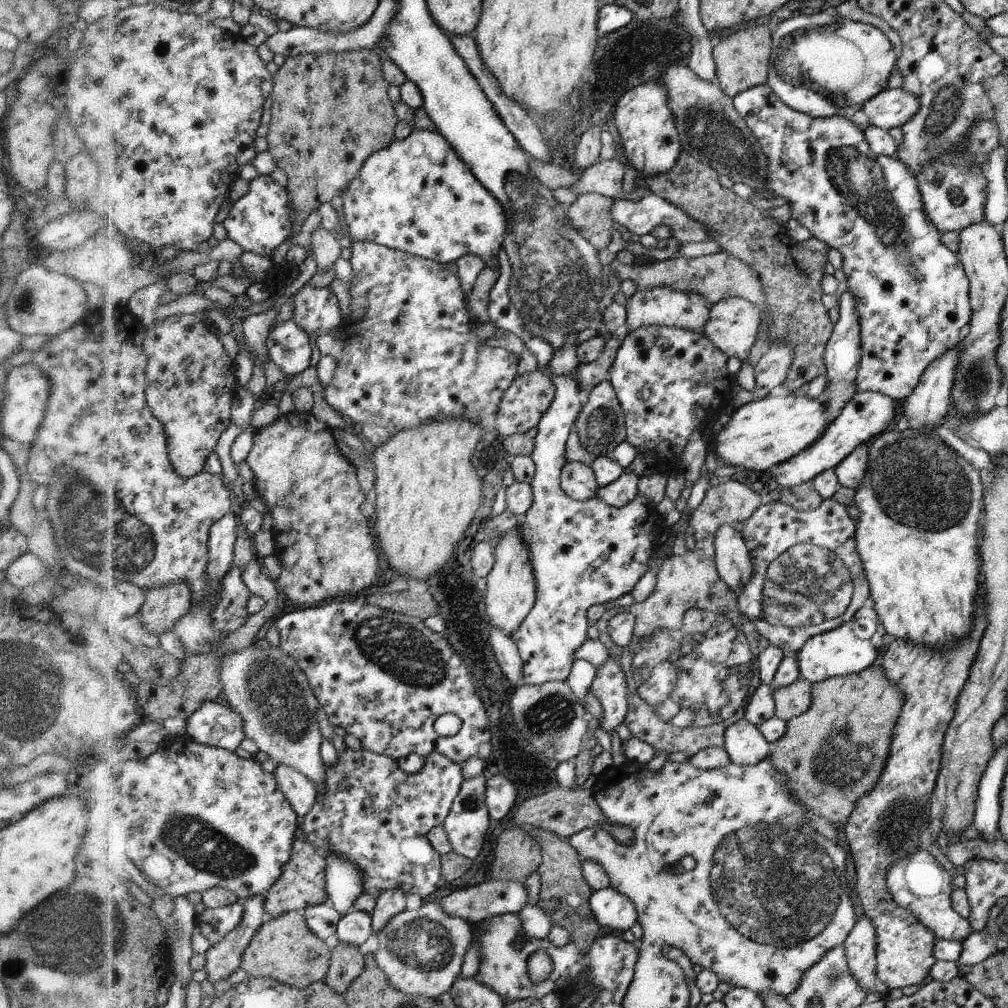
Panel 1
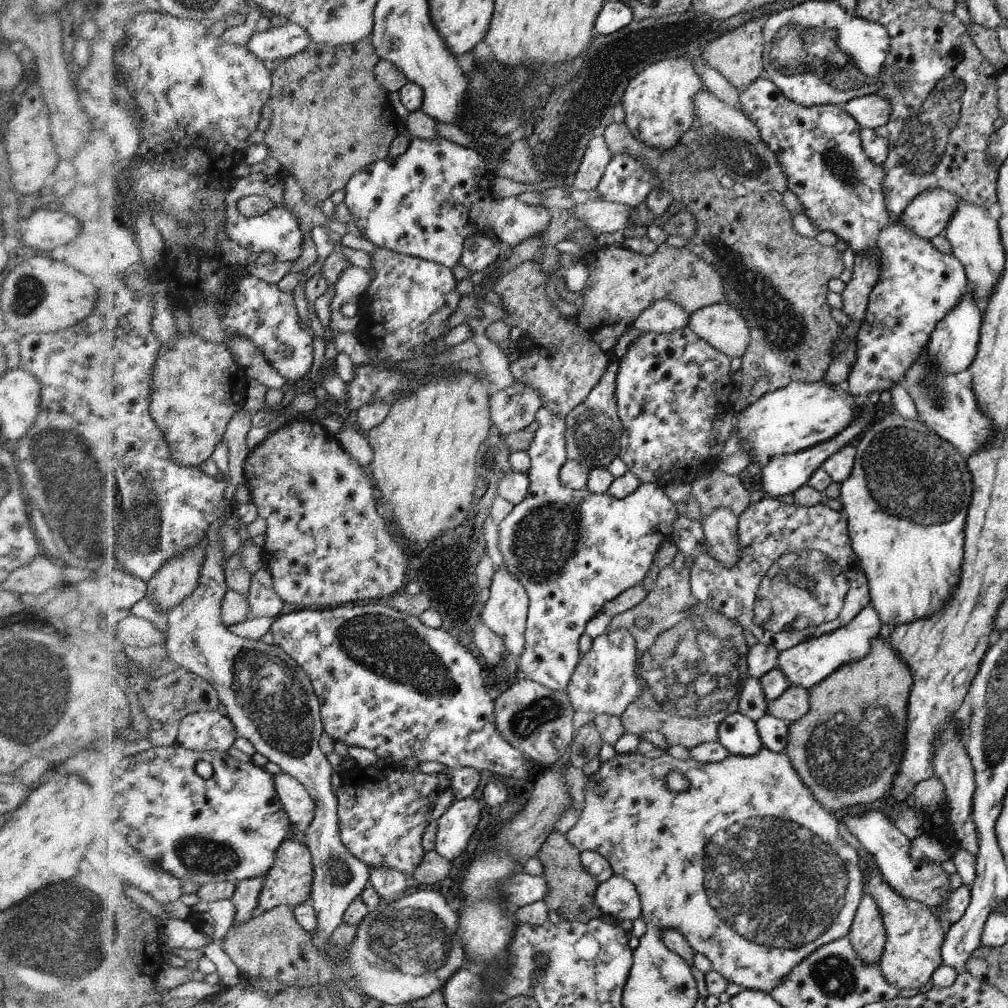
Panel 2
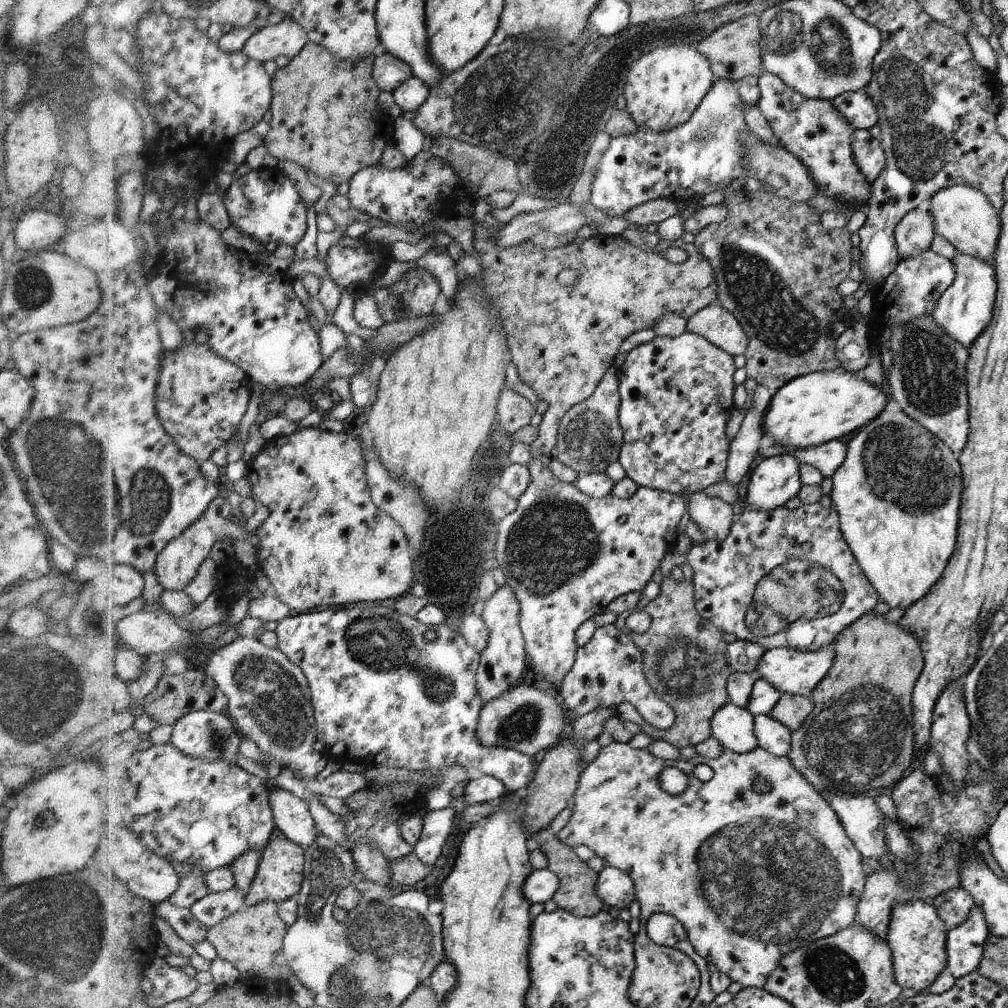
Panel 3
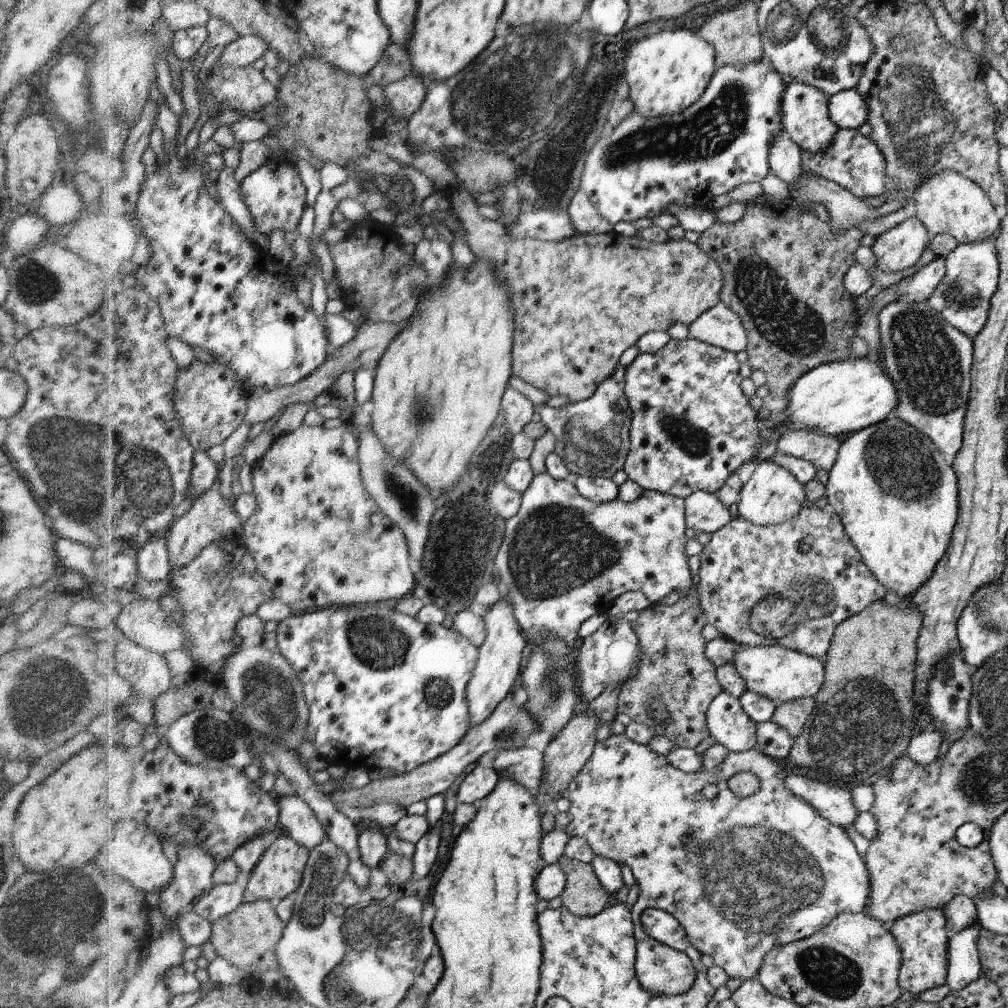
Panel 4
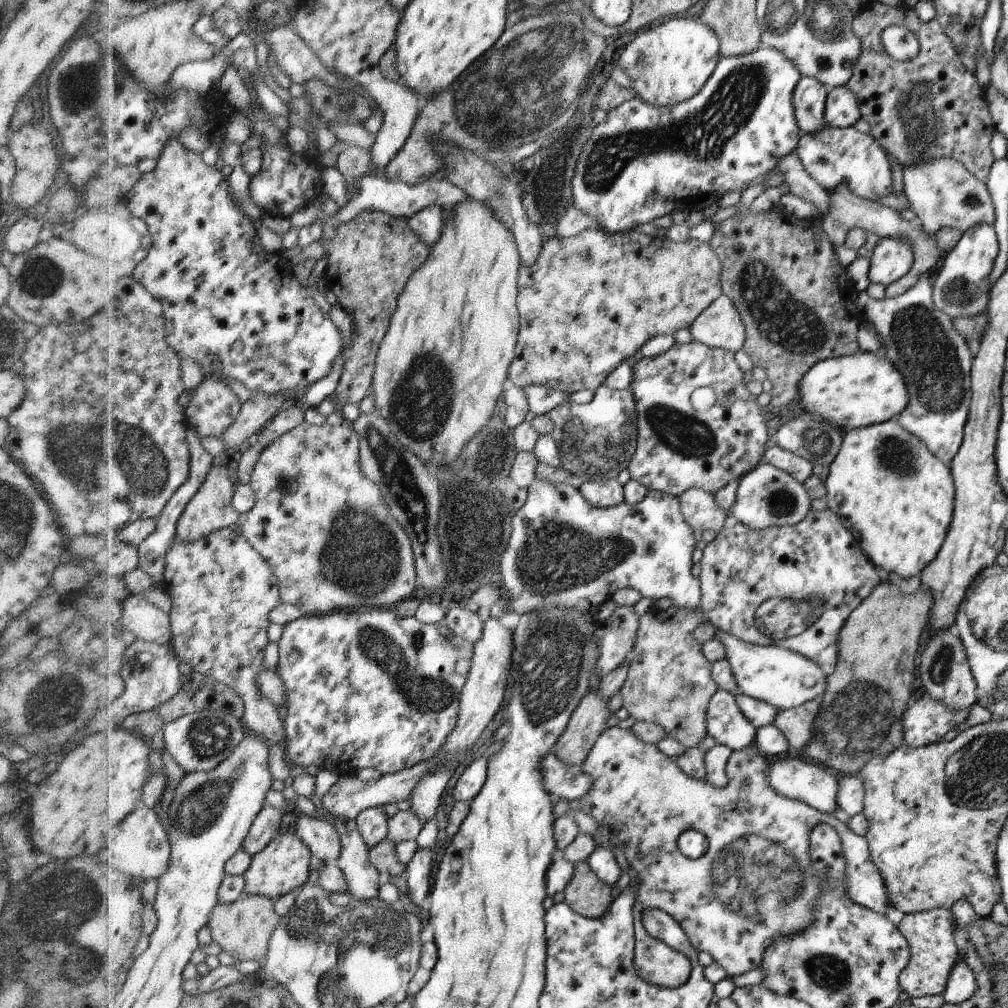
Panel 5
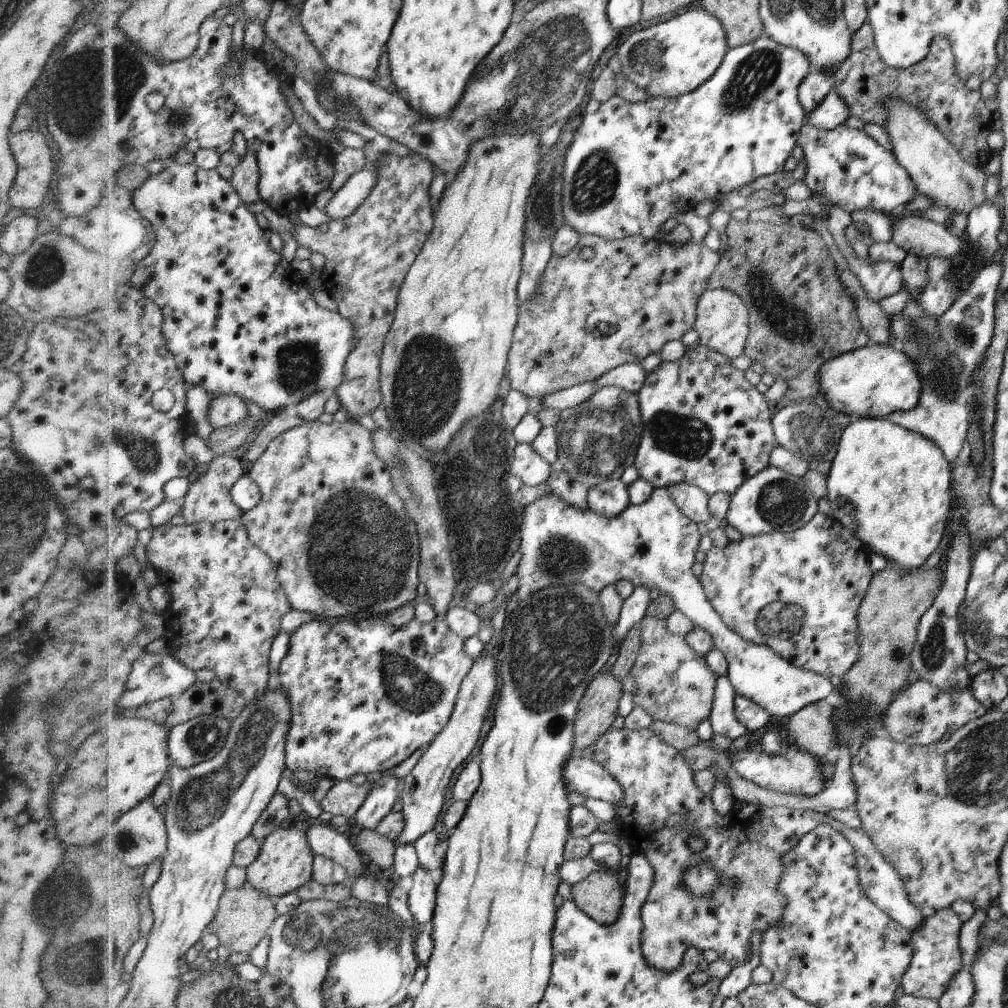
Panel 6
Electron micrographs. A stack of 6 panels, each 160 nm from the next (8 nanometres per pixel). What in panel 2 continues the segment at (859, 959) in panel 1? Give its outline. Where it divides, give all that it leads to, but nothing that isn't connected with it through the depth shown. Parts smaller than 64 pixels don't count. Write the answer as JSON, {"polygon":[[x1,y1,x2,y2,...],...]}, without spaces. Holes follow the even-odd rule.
{"polygon":[[866,893,861,898,847,936,860,959,878,964,886,948,887,931,879,906,870,894]]}

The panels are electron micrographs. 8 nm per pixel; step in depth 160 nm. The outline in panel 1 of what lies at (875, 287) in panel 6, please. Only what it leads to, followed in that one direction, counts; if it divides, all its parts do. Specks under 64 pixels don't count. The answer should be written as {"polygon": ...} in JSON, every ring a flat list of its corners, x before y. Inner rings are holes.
{"polygon":[[986,117,976,121,974,128,967,132,961,149,955,153,944,153,939,160,924,165,917,174,927,217,942,234,946,231,960,232,985,220,988,179,983,173,983,166,991,157,991,152,1000,146,999,136,999,123,995,118]]}

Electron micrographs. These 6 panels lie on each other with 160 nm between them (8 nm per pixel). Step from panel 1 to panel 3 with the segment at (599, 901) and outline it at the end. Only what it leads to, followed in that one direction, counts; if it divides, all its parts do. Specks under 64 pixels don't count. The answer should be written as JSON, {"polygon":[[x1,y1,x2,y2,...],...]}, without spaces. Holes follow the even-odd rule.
{"polygon":[[606,865,598,874,598,895,607,908,616,912,636,900,634,879,623,870]]}

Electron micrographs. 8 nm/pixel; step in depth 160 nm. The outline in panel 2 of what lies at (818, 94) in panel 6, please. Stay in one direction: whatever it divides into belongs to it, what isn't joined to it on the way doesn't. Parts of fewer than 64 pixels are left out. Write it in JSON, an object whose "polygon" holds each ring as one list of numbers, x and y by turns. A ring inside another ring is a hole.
{"polygon":[[767,76,759,78,751,85,746,87,747,91,739,93,739,103,741,108,745,109,745,115,758,127,759,135,762,140,768,145,768,148,772,153,776,155,780,168,784,171,787,178,787,188,792,190,798,197,798,200,802,203,804,214,812,220,813,224,819,231,830,231,835,234,840,240,844,240,847,244,847,250,850,248,856,255,868,255,873,253,879,257,880,264,880,278,872,289,869,298,869,304,867,305,866,320,864,320,862,326,859,328,859,333,855,343,857,344,856,358,851,366,847,381,849,384,849,394,853,396,868,396,872,392,886,392,890,391,890,388,895,384,903,384,904,378,907,377,908,369,911,369,912,365,915,365,916,361,924,354,928,343,931,340,931,334,935,332,936,325,947,317,951,310,956,308,956,305,963,301,963,298,968,292,970,292,969,282,965,275,965,268,963,263,959,261,953,254,942,254,933,244,931,239,923,239,920,235,910,230,900,219,894,219,891,215,891,211,887,209,887,190,883,186,883,182,887,178,887,170,885,166,876,164,870,157,867,156,866,151,863,149,862,143,862,128,857,123,848,111,845,111,843,107,836,105,820,105,803,107,802,105,790,100,780,89,776,86,775,82,772,82]]}

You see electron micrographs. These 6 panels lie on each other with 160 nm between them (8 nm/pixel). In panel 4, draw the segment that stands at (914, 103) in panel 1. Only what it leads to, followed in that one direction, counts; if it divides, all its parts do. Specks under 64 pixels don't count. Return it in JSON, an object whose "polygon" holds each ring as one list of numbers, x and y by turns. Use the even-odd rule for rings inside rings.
{"polygon":[[855,88,836,93,830,98,830,115,840,129,859,129,869,118,872,108]]}

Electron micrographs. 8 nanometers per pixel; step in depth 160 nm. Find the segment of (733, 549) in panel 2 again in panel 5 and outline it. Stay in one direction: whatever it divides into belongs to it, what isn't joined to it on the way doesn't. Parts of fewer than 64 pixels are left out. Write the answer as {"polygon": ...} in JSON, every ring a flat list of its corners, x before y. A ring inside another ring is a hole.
{"polygon":[[690,489,678,498,683,505,683,517,696,532,714,530,717,533,728,522,727,511,718,506,715,495,711,492]]}

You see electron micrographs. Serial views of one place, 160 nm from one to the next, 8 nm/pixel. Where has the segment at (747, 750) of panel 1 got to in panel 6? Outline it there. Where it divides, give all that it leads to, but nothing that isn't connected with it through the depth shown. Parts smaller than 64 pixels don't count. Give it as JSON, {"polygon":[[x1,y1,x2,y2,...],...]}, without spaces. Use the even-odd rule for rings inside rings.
{"polygon":[[727,676,718,677,718,684,715,686,714,704,711,706,710,724,713,734,728,736,730,740,739,739,740,736,748,734,745,726,735,715,736,691]]}

